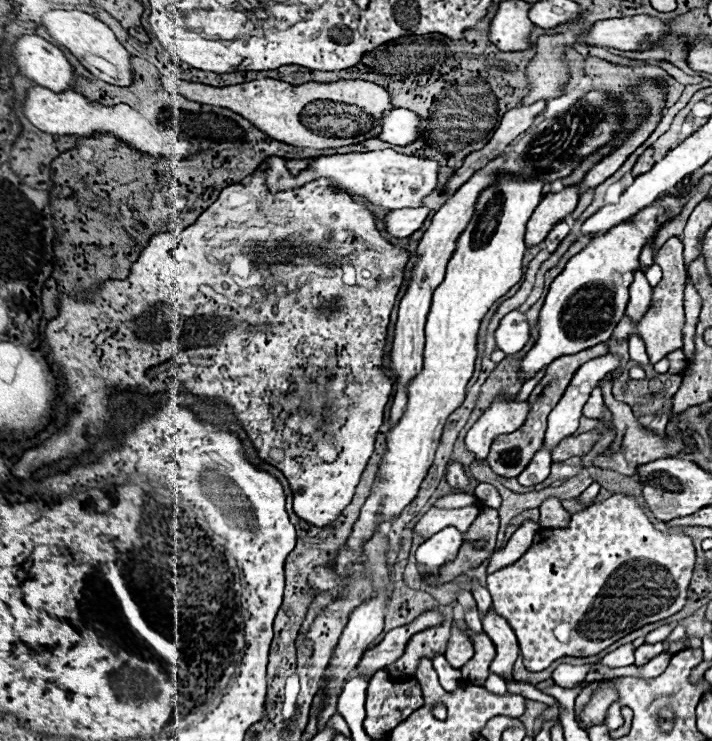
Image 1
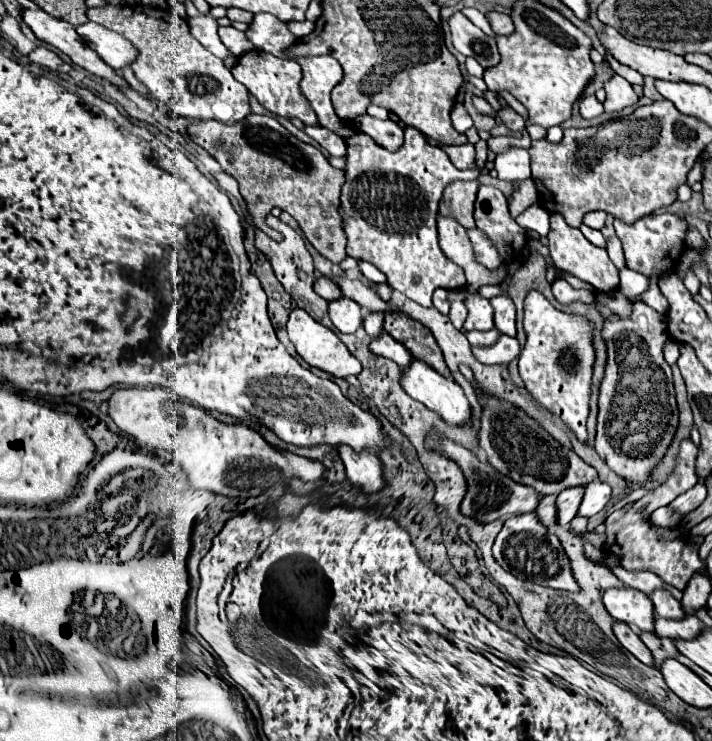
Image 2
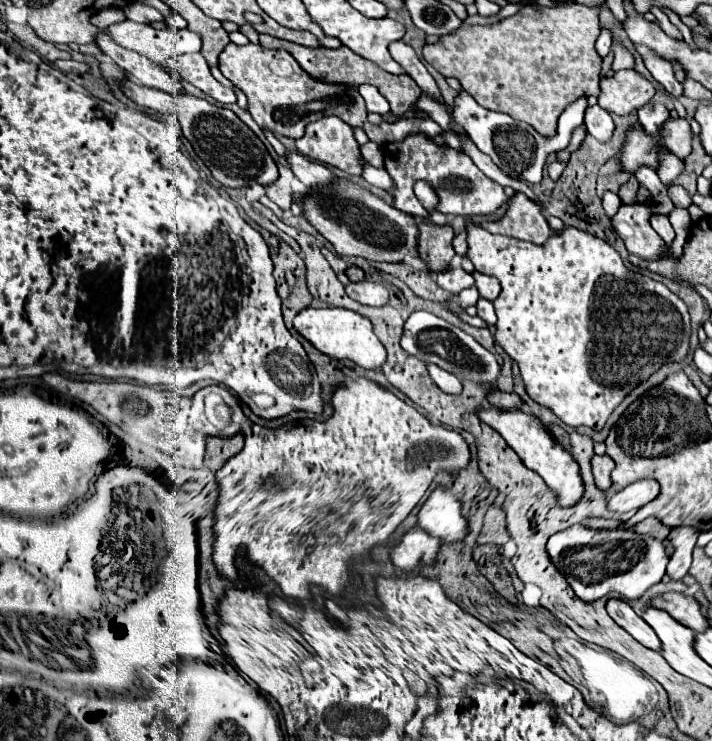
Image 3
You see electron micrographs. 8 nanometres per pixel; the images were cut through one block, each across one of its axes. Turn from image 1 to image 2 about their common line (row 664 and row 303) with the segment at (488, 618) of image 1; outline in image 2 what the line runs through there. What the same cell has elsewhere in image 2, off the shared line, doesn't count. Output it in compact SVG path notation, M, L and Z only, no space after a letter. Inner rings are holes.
M498 296L490 300L494 308L494 326L508 336L516 336L516 308L510 296Z

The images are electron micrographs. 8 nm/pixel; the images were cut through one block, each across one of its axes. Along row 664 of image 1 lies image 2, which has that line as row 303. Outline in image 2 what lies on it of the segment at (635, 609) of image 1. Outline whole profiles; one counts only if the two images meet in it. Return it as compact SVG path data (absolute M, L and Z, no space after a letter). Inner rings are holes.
M532 290L528 296L526 296L526 300L524 300L524 330L526 330L526 336L528 336L528 340L526 340L526 344L524 344L524 348L522 348L522 352L520 352L520 376L522 376L522 380L524 380L524 384L526 384L526 390L544 406L544 408L548 408L548 410L552 410L554 414L558 414L562 420L564 420L564 424L576 434L576 438L580 440L580 442L588 442L588 436L586 436L586 418L588 418L588 398L590 398L590 380L592 380L592 364L594 364L594 348L592 348L592 342L590 342L590 338L592 338L592 328L590 328L590 322L586 320L586 318L580 318L580 316L570 316L570 314L562 314L562 312L558 312L540 292L536 292L536 290Z

